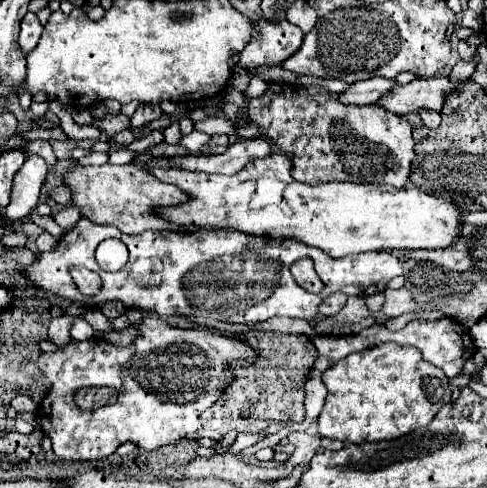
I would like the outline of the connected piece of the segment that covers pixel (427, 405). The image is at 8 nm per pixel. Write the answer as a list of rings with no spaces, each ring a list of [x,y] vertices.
[[[384,342],[374,348],[366,348],[362,352],[354,352],[332,368],[322,372],[322,382],[328,390],[326,404],[318,418],[318,430],[324,438],[334,438],[344,444],[364,444],[378,440],[394,440],[404,434],[410,434],[416,428],[428,426],[438,410],[450,402],[450,382],[446,374],[424,362],[422,354],[414,346],[400,346],[396,342]]]

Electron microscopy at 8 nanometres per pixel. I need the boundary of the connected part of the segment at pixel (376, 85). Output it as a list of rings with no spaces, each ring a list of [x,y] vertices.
[[[374,76],[374,78],[362,80],[362,82],[356,82],[354,86],[350,86],[350,90],[346,90],[342,94],[342,102],[346,102],[346,104],[374,104],[382,96],[386,96],[390,90],[394,90],[396,86],[398,86],[396,80]]]

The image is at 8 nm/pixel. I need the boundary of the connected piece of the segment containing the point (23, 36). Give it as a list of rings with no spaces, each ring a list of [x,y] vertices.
[[[28,12],[22,20],[22,32],[20,32],[20,38],[18,38],[18,44],[20,44],[20,50],[22,50],[24,56],[36,48],[40,34],[42,34],[42,26],[40,26],[36,14]]]

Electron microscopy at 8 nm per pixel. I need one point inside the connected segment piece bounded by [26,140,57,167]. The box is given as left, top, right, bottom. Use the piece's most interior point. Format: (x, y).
(43, 148)

